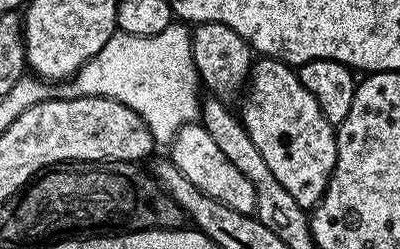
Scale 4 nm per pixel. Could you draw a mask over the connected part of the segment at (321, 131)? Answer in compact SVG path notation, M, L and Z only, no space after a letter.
M260 57L251 67L251 76L242 95L243 114L241 121L249 132L249 140L257 144L257 152L261 152L265 164L269 164L269 172L301 204L304 208L314 208L327 191L327 185L331 179L331 173L337 160L337 144L335 143L336 127L321 112L321 104L313 100L313 92L301 84L298 73L286 62L279 62L276 58Z

